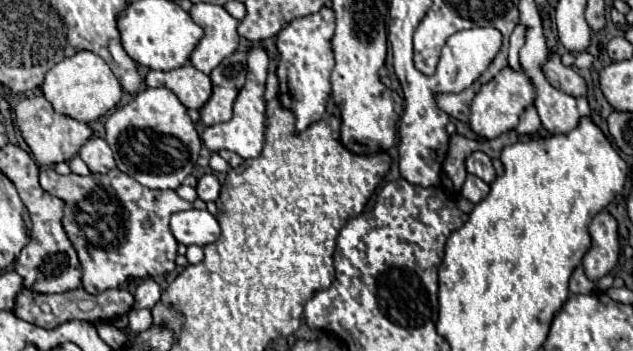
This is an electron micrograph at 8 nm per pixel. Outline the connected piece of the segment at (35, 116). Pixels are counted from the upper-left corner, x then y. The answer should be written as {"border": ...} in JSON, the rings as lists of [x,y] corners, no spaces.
{"border":[[[32,95],[22,99],[16,107],[16,121],[20,127],[20,133],[30,147],[30,153],[38,165],[56,165],[60,161],[70,161],[78,155],[80,147],[92,137],[92,129],[86,123],[80,123],[68,115],[60,115],[52,109],[52,105],[46,101],[44,95]]]}

